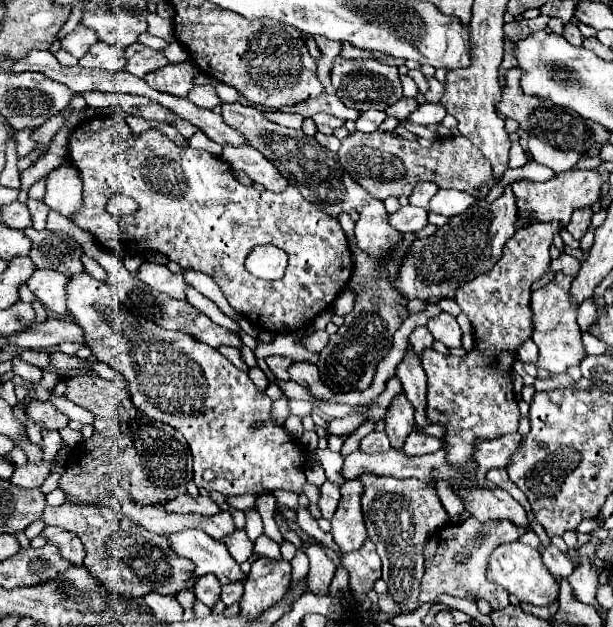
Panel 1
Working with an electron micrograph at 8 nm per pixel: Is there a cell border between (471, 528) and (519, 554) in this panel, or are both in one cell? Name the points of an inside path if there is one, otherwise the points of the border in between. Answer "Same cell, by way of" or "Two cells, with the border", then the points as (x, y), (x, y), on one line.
Two cells, with the border (509, 594), (509, 591), (505, 590), (501, 585), (488, 581), (487, 568), (490, 555), (496, 550), (496, 547), (501, 547), (506, 543), (517, 542)

